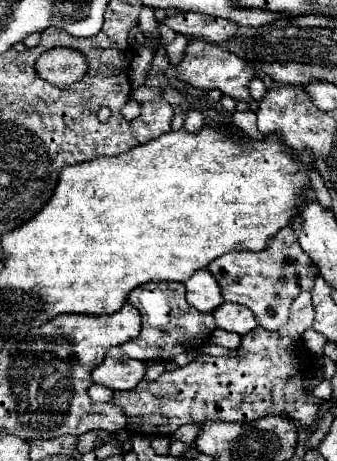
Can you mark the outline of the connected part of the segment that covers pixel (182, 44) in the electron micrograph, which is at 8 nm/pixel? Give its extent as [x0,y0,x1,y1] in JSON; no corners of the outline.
[166,34,187,65]

